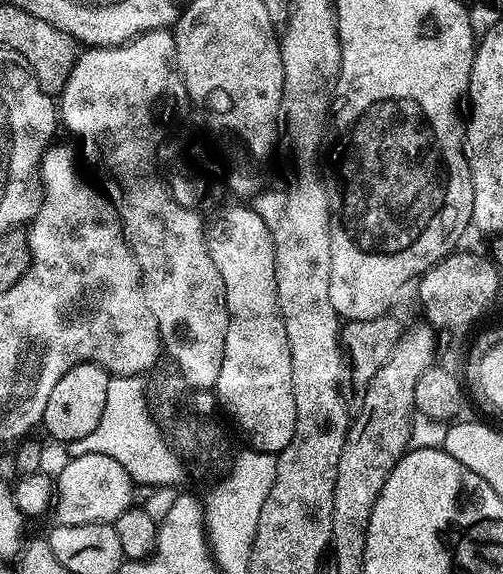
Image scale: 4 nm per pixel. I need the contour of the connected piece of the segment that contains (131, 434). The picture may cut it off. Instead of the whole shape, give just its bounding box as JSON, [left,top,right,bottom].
[67,376,179,488]

